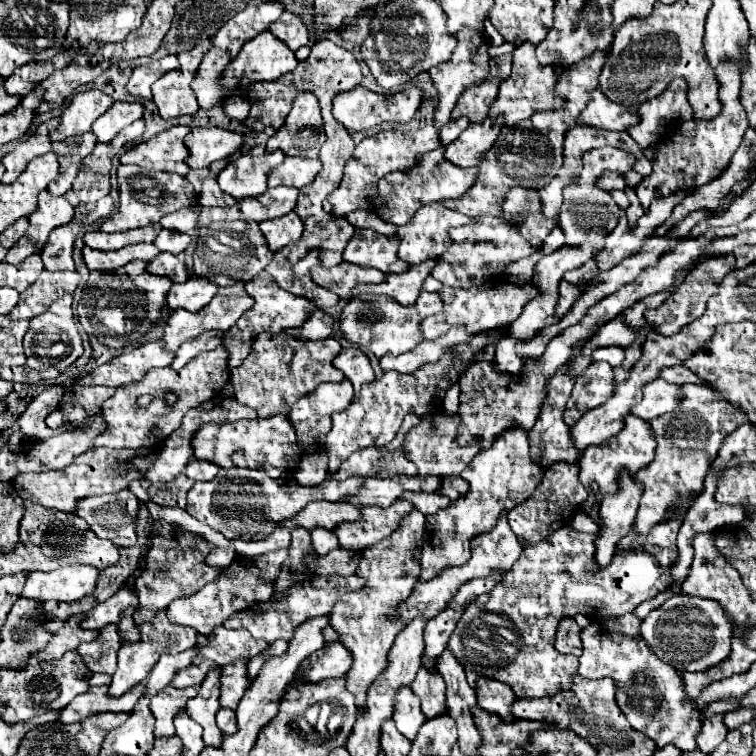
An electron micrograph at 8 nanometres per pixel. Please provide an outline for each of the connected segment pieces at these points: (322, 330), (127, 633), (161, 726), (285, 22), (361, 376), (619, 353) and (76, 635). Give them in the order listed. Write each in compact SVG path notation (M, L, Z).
M320 309L312 311L314 315L310 317L310 321L306 321L302 327L298 329L286 329L286 333L290 333L296 339L302 341L318 341L318 339L328 339L332 335L332 317L322 313Z
M134 609L124 611L124 613L122 613L122 619L120 619L120 623L118 623L122 641L138 641L138 637L140 637L140 633L138 633L134 621L132 621L132 613L134 613Z
M166 687L150 701L150 711L156 717L154 737L172 737L174 731L174 717L186 707L188 697L182 695L182 689Z
M284 11L282 17L280 17L280 21L276 21L274 25L270 25L270 31L280 41L284 41L292 51L296 51L298 47L302 47L302 45L306 45L310 41L308 27L302 23L300 15L290 13L290 11Z
M344 347L340 355L334 359L334 367L340 369L352 381L356 395L364 383L374 381L374 371L370 367L370 361L358 347Z
M602 347L602 349L596 349L594 351L594 361L606 361L606 363L610 363L612 367L618 367L618 365L622 365L622 361L624 361L624 357L626 357L626 349L618 349L618 347Z
M72 619L72 621L66 621L66 625L60 631L56 631L56 635L48 643L48 647L44 651L36 653L34 657L52 661L52 659L62 657L66 651L76 649L82 641L92 641L94 637L98 637L98 631L86 631L80 627L80 623L76 619Z

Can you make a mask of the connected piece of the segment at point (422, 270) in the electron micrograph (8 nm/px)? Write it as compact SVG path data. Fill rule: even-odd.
M428 259L420 265L414 265L410 267L406 273L402 275L388 275L386 281L382 281L380 285L358 285L354 291L352 291L352 297L356 297L358 293L362 291L370 291L370 293L378 293L378 295L390 295L394 299L400 297L400 303L402 305L414 305L414 297L420 293L420 285L424 283L424 279L432 273L436 261ZM406 295L406 297L404 297ZM410 297L410 299L408 299Z

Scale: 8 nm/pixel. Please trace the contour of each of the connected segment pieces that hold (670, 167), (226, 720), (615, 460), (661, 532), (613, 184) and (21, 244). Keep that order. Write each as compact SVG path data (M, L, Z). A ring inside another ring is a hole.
M724 61L716 69L716 75L718 75L718 83L720 83L718 95L722 101L722 113L712 119L712 135L696 133L692 139L682 139L682 143L668 141L668 143L658 145L656 159L652 161L652 167L654 167L652 173L648 177L644 177L636 187L636 193L638 193L644 209L648 209L650 203L656 199L666 199L678 191L686 191L686 189L710 183L714 177L718 177L722 173L722 169L726 169L726 165L730 163L730 157L742 143L742 137L748 129L748 119L746 119L746 111L738 99L740 73L734 65Z
M220 709L216 713L216 721L218 721L218 727L224 735L236 733L236 713L232 709Z
M628 415L624 419L624 429L610 437L610 441L602 441L602 445L590 445L590 449L584 451L582 459L578 461L580 465L580 481L588 491L588 499L584 505L578 505L578 509L592 509L596 505L596 493L590 489L592 483L598 485L598 493L608 497L610 493L618 493L618 477L620 469L626 469L630 475L636 475L638 469L646 467L654 459L654 433L650 433L648 421L642 421L640 417Z
M684 505L682 513L678 517L662 521L660 525L654 525L654 529L650 529L648 535L638 535L636 531L632 531L628 537L624 537L618 543L618 551L632 549L632 547L644 547L648 553L656 555L660 565L666 565L666 569L670 569L670 565L674 565L674 561L678 561L676 535L678 535L678 529L682 523L682 515L688 507L690 505Z
M604 173L602 177L598 177L598 187L604 189L604 191L610 191L610 189L624 189L624 175L620 173Z
M42 191L38 195L38 209L28 217L30 227L26 235L10 247L10 253L6 255L8 263L22 263L30 253L42 251L42 247L48 241L48 235L54 227L70 223L74 217L74 209L68 203L66 197L54 197L48 191Z

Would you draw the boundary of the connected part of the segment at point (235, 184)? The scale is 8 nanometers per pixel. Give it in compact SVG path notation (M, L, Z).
M252 149L232 163L228 163L218 173L218 185L224 193L232 195L234 199L244 197L258 197L268 189L268 175L270 171L284 161L284 153L268 153L266 149Z

